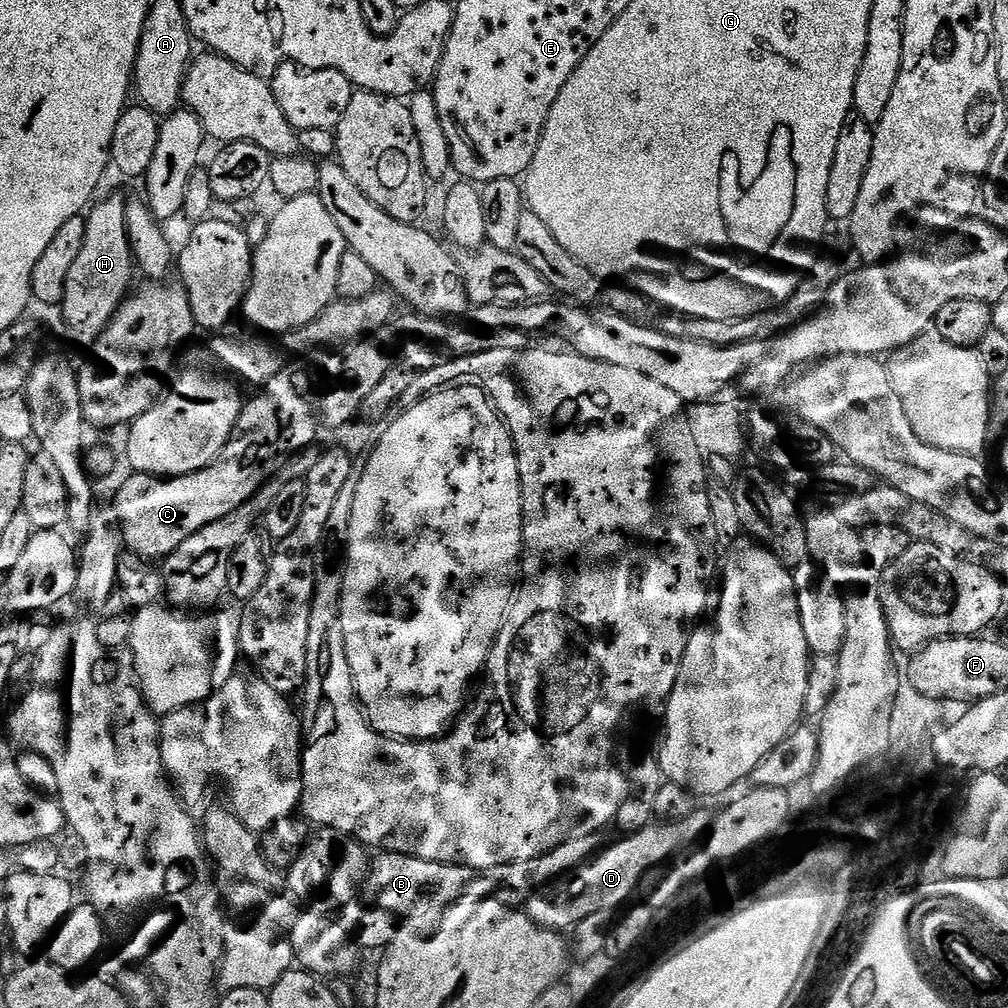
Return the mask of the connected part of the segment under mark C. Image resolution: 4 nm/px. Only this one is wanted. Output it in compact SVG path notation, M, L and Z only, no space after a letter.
M316 350L311 353L312 365L285 363L270 382L259 389L252 401L245 403L240 410L240 417L234 426L231 438L218 454L216 461L197 472L185 476L161 478L143 474L129 475L129 480L116 492L115 523L120 529L122 544L131 555L149 562L160 562L168 557L186 538L198 534L206 526L226 518L230 510L238 510L242 502L256 495L256 491L294 456L300 455L305 448L311 448L316 441L316 420L318 424L318 404L312 401L312 376L319 372L340 372L342 360L338 355L331 356L331 351Z

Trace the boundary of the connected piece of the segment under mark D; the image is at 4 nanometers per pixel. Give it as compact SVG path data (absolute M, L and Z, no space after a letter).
M697 810L690 818L682 818L676 824L651 822L644 829L627 833L617 844L596 853L587 864L560 876L547 888L531 893L526 900L526 911L535 924L553 930L571 930L582 918L590 914L612 912L619 904L627 905L632 895L637 895L644 877L659 869L679 848L692 844L711 828L714 816L710 811Z

